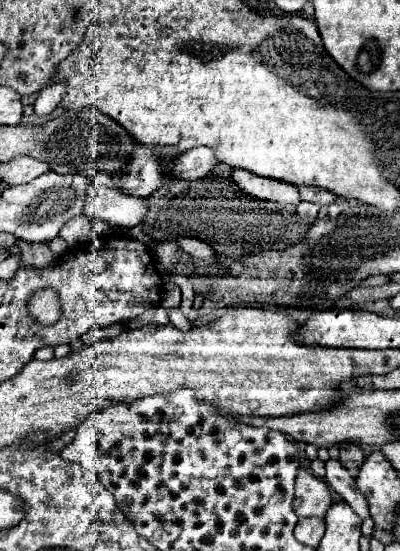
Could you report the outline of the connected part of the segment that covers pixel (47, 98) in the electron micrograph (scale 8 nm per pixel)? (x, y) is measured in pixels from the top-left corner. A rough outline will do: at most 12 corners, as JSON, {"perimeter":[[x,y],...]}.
{"perimeter":[[63,84],[45,86],[35,104],[33,112],[37,118],[49,116],[59,96],[65,94]]}

